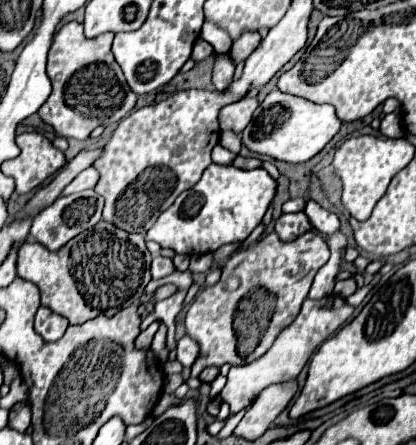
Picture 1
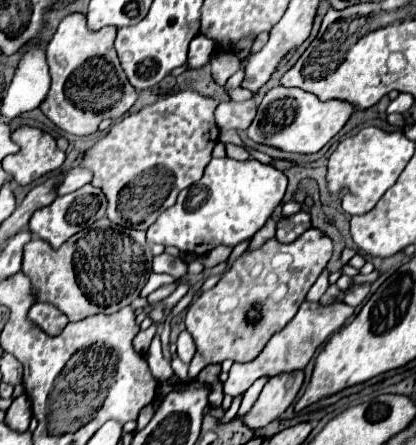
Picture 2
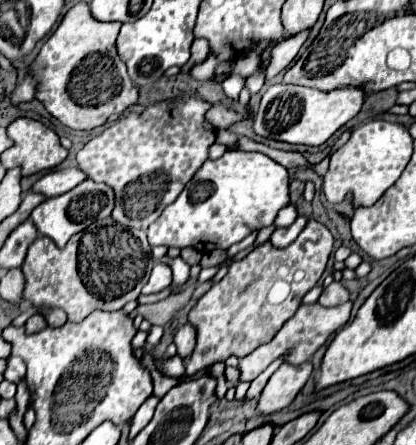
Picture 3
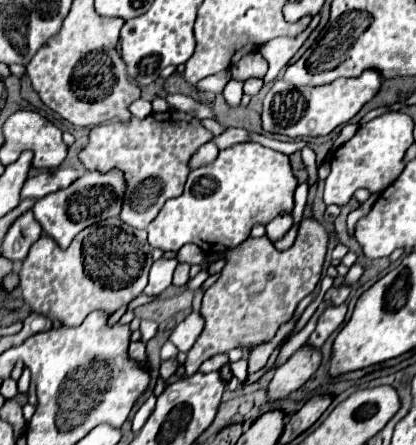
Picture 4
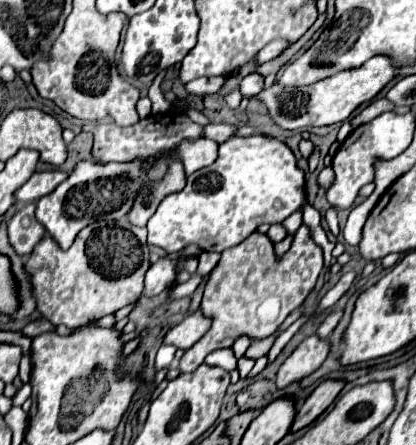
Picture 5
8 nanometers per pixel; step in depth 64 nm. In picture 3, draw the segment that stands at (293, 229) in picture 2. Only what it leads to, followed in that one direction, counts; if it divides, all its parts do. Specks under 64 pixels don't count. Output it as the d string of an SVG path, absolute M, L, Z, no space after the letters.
M298 216L296 222L294 222L290 228L278 228L278 230L272 234L272 244L274 244L276 248L286 248L286 246L290 246L290 244L298 238L298 234L302 232L302 228L306 226L306 220L308 220L308 218Z

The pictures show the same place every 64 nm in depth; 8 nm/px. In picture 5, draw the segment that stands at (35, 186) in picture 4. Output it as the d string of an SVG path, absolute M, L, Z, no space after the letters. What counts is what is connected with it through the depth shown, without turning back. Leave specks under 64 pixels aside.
M60 170L34 172L30 176L30 180L14 192L14 198L18 204L28 204L32 200L38 200L38 198L46 196L48 192L52 192L56 188L56 184L60 184L66 176L68 176L68 172L60 172Z

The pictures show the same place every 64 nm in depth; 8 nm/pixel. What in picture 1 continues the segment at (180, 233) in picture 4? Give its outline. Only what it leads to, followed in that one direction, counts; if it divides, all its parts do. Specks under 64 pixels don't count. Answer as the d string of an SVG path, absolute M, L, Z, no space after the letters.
M212 162L204 170L200 182L194 188L184 190L176 198L176 202L168 210L164 210L162 216L158 216L154 226L146 232L146 238L158 242L162 248L172 248L172 250L187 256L192 254L199 256L214 252L224 244L246 240L252 234L252 230L258 224L262 224L262 218L264 218L268 206L272 204L272 200L276 198L276 194L278 194L278 180L274 180L264 168L242 170L242 168L236 168L234 164L214 164Z

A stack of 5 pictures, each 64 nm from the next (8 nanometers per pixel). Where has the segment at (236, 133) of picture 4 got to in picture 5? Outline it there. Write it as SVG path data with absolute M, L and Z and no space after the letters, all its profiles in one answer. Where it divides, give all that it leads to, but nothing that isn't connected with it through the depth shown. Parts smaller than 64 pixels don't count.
M208 124L203 127L204 136L216 140L218 145L233 137L233 129L227 129L227 124Z

